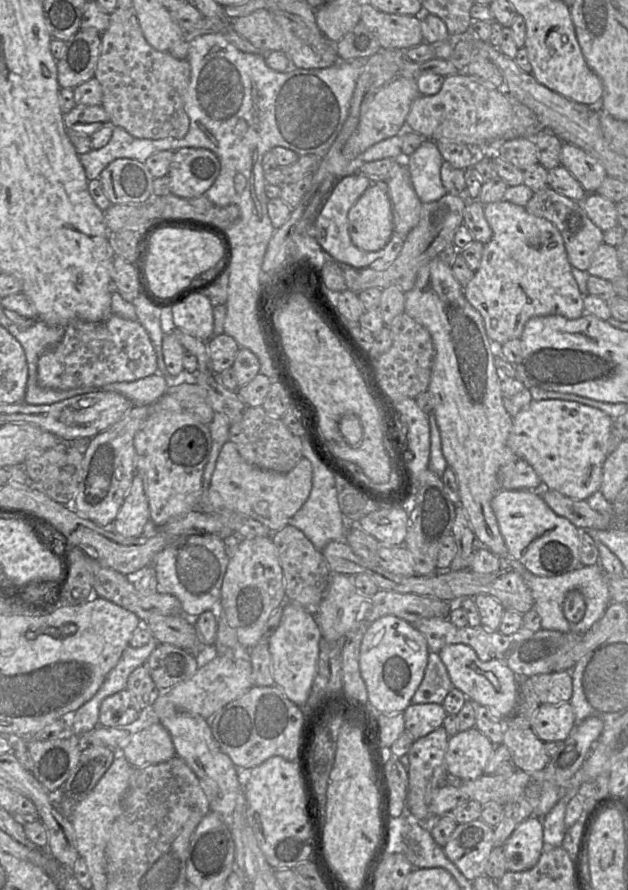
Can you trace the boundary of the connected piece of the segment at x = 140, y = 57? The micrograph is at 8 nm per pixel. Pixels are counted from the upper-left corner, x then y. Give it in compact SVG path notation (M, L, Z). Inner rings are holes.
M118 7L110 13L94 75L103 91L101 106L109 116L108 123L139 139L185 137L190 127L185 111L190 73L187 60L157 51L146 41L134 10Z

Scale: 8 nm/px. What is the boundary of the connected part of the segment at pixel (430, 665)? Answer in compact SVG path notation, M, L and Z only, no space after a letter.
M430 653L423 679L412 697L413 704L442 704L453 689L447 669L437 653Z

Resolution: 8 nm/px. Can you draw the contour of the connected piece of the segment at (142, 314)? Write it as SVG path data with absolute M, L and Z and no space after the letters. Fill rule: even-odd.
M138 295L132 304L135 307L137 313L137 320L147 331L152 345L154 347L158 370L161 371L162 375L167 373L162 353L162 344L164 339L164 331L162 328L162 313L163 309L149 302L142 295Z

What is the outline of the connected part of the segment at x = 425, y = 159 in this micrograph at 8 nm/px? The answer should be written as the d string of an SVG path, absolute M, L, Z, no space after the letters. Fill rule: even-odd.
M425 140L411 155L398 161L408 167L413 188L422 204L447 194L440 176L444 160L436 142Z

